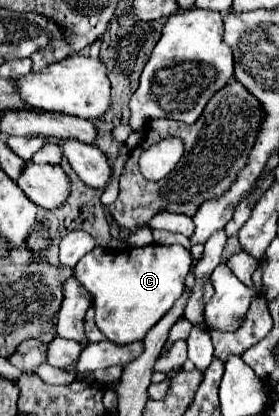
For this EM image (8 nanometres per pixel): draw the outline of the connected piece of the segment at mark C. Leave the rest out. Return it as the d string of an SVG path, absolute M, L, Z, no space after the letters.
M149 244L143 248L127 248L111 252L105 248L93 248L75 266L75 276L83 288L93 296L97 328L107 340L117 344L131 344L143 340L145 334L171 310L185 290L185 278L193 268L191 250L171 244Z

